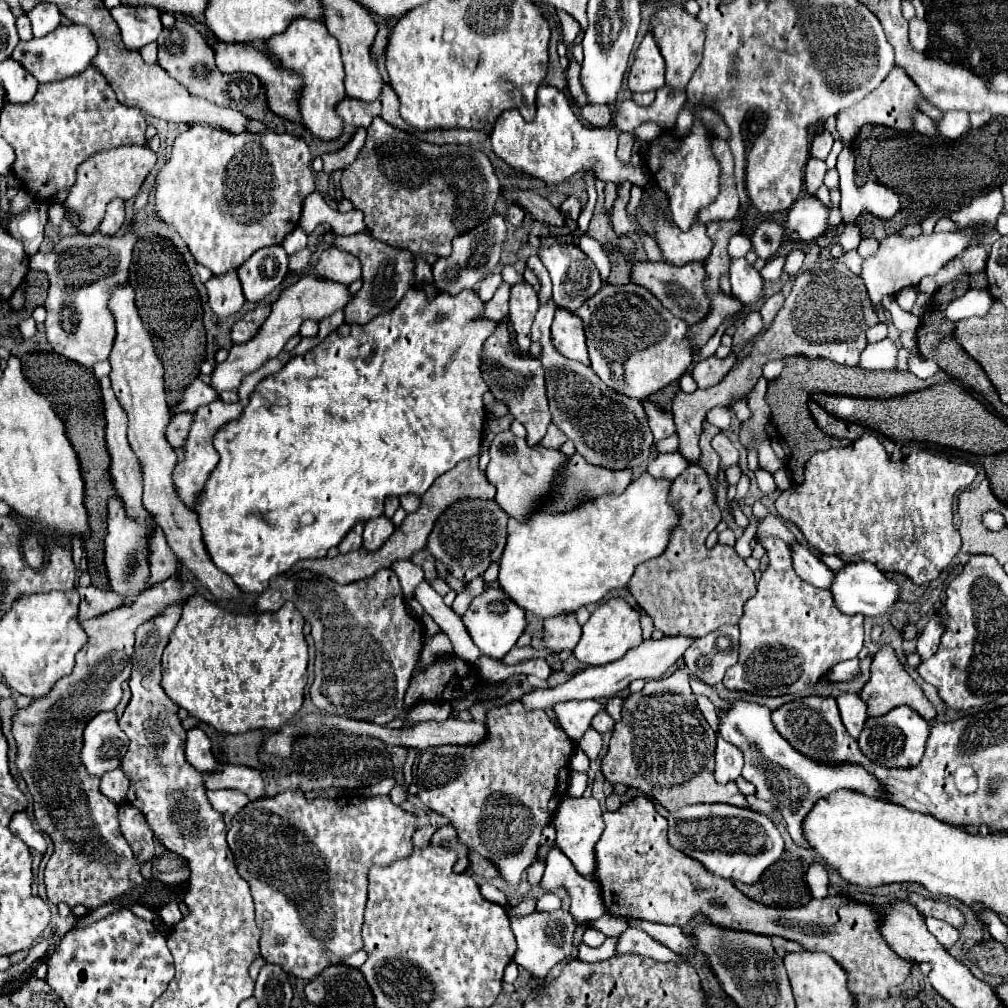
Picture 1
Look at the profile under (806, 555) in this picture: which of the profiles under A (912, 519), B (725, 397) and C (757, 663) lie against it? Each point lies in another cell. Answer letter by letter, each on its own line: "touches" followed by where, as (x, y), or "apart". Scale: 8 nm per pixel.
A: touches (813, 550)
B: apart
C: touches (798, 574)

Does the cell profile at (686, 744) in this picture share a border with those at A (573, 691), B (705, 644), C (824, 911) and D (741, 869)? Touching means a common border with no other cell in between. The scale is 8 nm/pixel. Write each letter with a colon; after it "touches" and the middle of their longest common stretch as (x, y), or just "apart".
A: touches (653, 679)
B: touches (688, 671)
C: touches (646, 796)
D: touches (710, 803)

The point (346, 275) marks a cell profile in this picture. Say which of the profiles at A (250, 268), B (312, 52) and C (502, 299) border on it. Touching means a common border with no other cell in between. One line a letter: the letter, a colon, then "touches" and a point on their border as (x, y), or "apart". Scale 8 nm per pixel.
A: apart
B: apart
C: apart

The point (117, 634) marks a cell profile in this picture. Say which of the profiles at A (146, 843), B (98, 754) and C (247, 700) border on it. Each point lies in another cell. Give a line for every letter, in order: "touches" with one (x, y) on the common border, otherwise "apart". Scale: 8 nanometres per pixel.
A: touches (125, 838)
B: touches (82, 743)
C: touches (188, 597)

